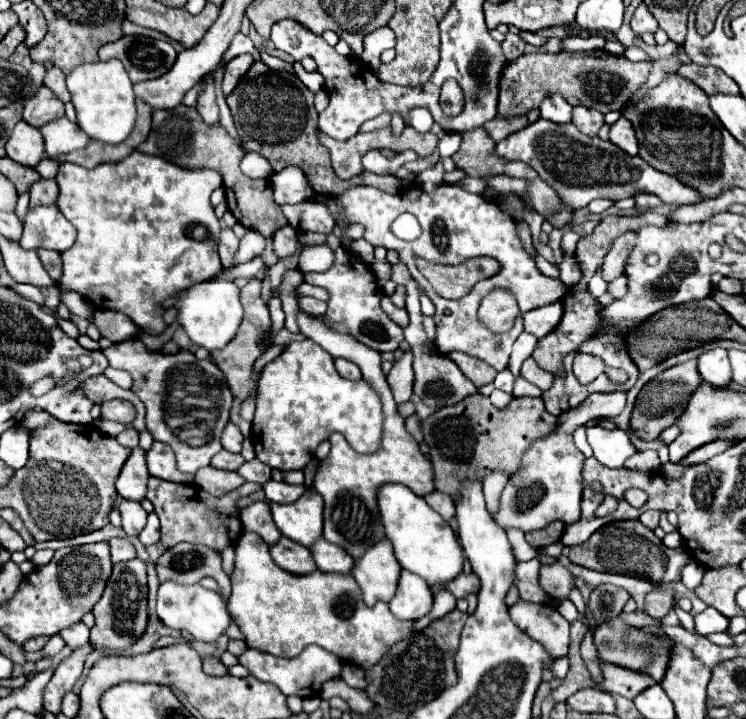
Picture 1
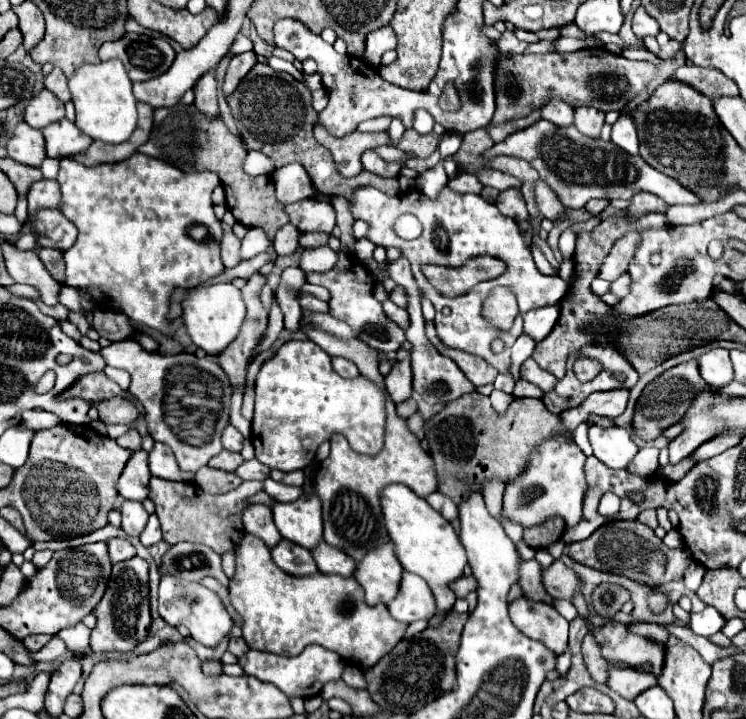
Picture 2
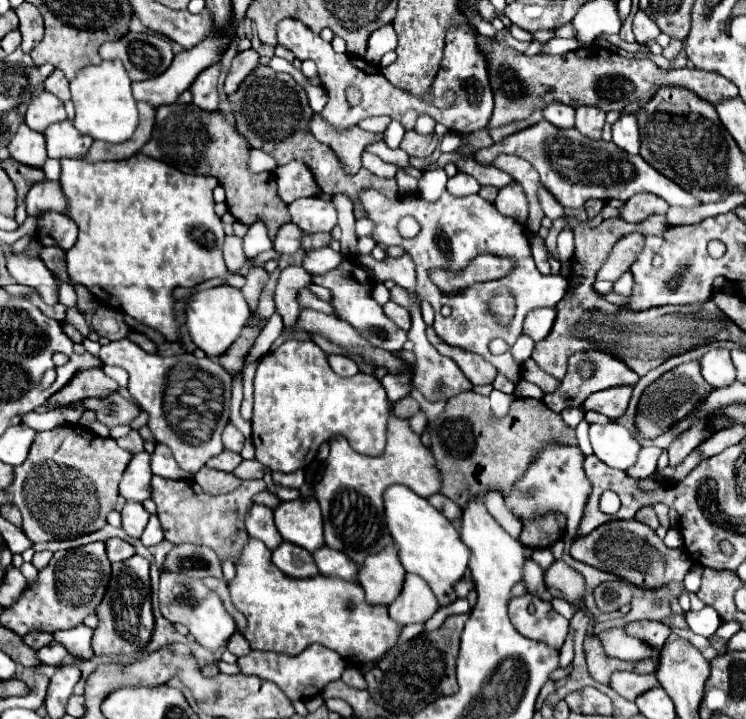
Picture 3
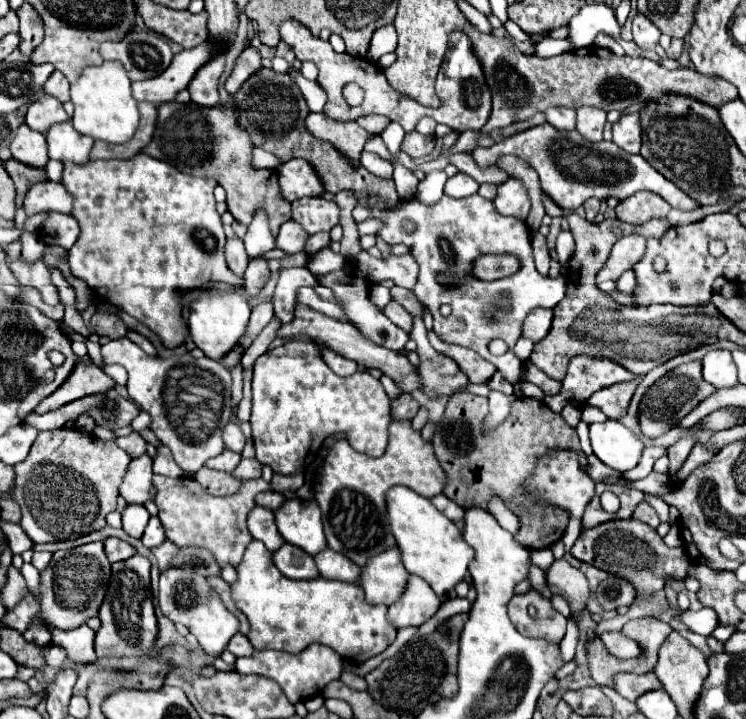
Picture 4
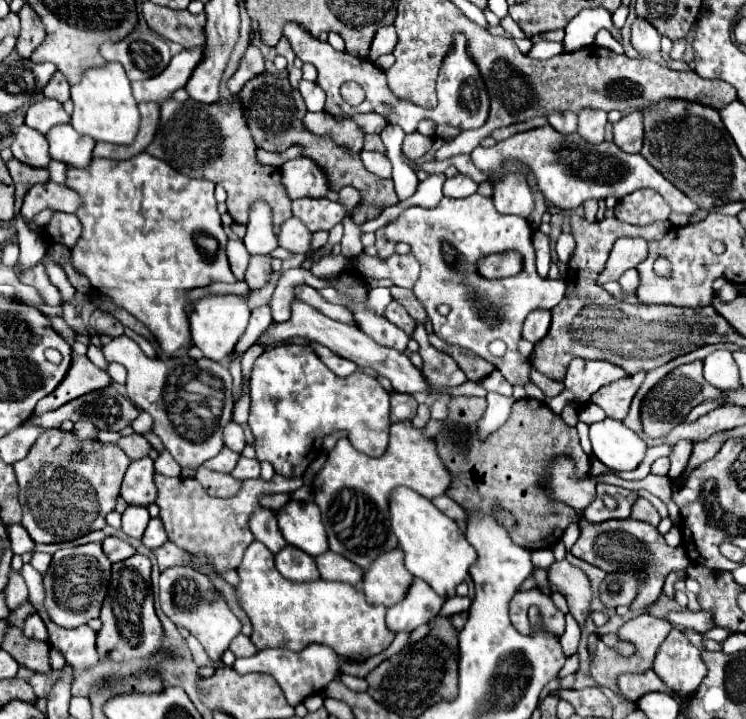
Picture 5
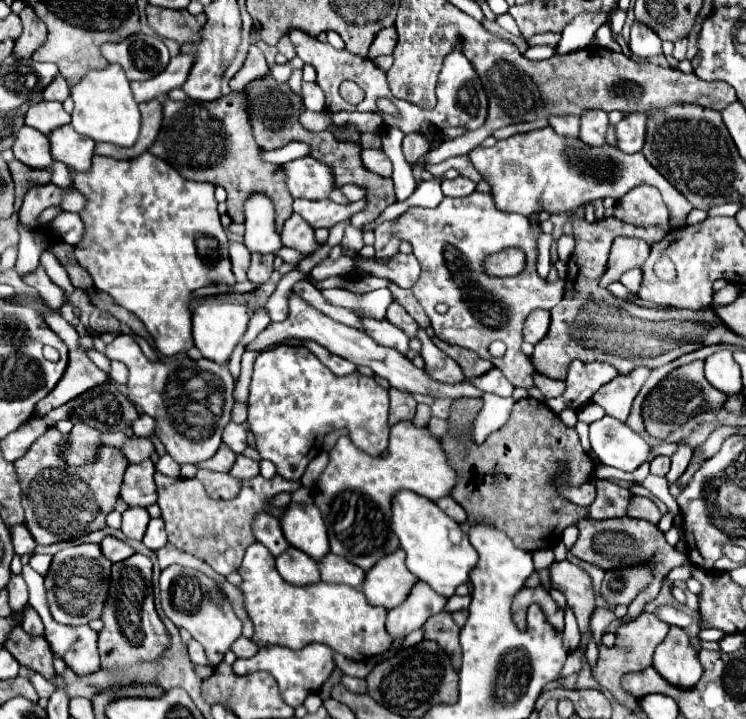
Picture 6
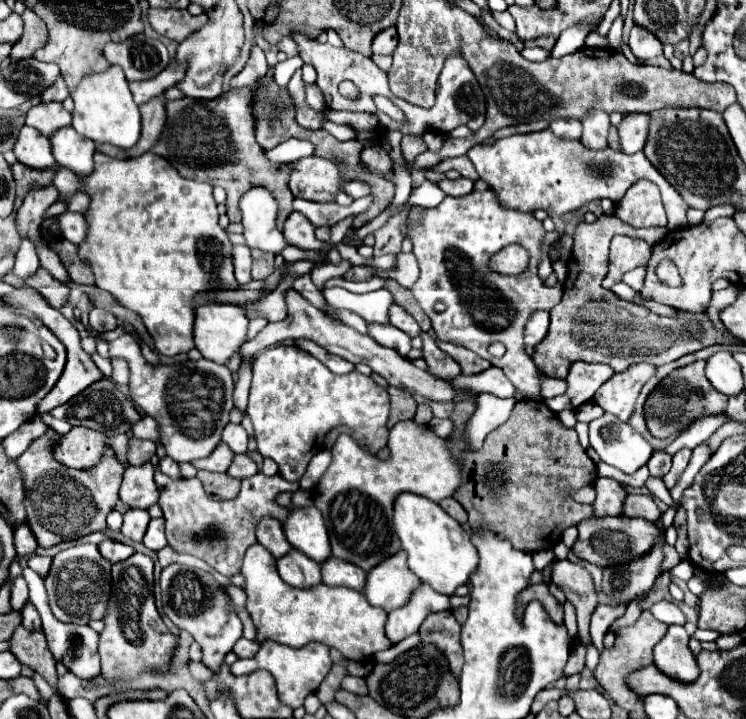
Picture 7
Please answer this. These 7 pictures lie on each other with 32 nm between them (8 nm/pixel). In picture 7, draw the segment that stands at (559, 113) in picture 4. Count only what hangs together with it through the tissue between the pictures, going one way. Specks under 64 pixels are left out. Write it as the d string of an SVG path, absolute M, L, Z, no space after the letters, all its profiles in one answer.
M552 120L550 130L564 140L580 140L582 136L580 120Z

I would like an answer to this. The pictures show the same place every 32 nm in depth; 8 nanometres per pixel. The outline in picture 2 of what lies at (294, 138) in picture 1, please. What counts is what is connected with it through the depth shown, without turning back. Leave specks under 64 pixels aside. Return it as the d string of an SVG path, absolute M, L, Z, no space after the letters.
M256 64L248 76L240 82L240 86L228 96L228 104L232 108L232 116L238 126L238 134L244 138L248 150L260 150L270 156L276 168L300 162L308 168L316 190L326 196L352 197L354 190L372 186L382 190L388 196L400 194L396 178L380 178L368 170L362 170L354 178L344 178L338 172L338 166L330 154L330 150L316 142L312 136L312 124L316 122L318 114L310 104L310 90L306 84L294 80L290 74L276 72L268 64Z

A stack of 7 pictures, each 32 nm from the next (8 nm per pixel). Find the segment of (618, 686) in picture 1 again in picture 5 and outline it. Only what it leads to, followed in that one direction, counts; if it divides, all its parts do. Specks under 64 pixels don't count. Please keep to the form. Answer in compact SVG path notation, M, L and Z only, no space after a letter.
M646 670L644 674L624 674L620 676L618 686L622 694L632 702L636 702L648 692L668 692L668 686L664 686L664 682L656 676L654 670Z

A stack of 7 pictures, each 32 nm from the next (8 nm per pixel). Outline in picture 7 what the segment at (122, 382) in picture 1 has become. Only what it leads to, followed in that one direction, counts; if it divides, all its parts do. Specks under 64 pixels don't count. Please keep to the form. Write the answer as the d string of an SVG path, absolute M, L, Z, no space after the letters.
M114 358L112 360L112 380L116 384L128 384L128 378L130 378L130 368L128 368L128 362L122 360L122 358Z

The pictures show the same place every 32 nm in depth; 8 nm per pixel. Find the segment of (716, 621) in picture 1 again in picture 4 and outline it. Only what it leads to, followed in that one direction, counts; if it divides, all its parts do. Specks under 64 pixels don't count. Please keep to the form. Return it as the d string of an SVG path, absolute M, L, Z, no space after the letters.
M702 608L698 612L692 612L692 610L686 610L686 612L680 612L676 614L678 620L682 624L686 624L692 632L696 634L702 634L702 636L708 636L714 628L716 628L716 612L712 614L710 608Z

